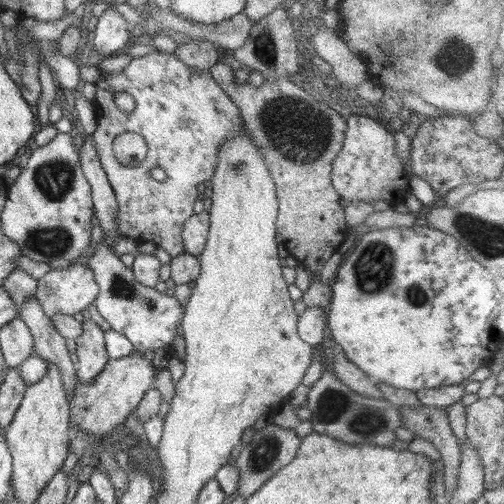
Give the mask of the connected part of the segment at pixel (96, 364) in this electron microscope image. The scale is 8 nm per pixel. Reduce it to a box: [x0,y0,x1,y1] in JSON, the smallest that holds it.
[75,315,109,386]

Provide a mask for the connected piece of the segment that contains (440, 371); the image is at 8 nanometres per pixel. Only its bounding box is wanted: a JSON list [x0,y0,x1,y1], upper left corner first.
[326,225,502,393]

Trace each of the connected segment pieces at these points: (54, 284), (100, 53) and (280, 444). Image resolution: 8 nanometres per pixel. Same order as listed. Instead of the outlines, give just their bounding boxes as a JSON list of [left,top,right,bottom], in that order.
[[35,262,99,322],[94,4,129,58],[234,424,301,500]]

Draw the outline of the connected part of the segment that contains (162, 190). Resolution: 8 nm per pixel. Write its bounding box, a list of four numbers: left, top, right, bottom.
[91,51,243,257]

